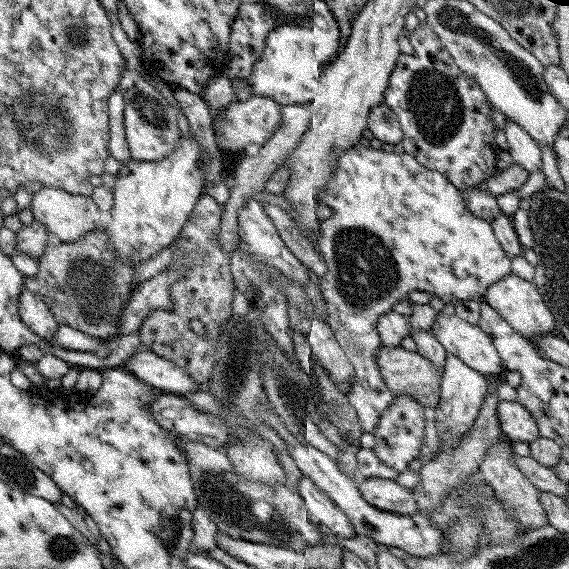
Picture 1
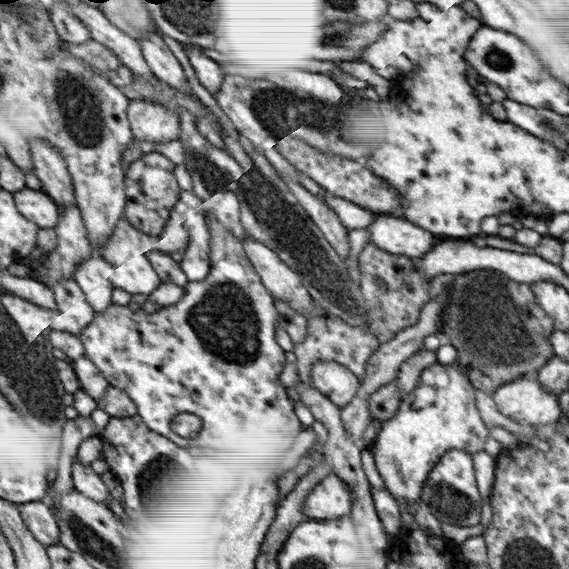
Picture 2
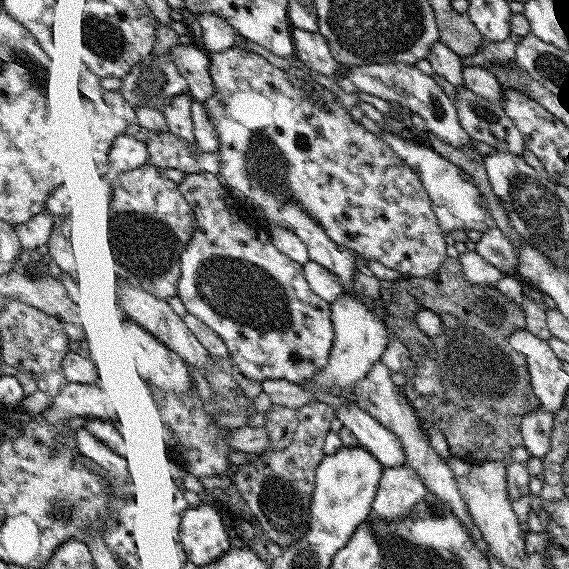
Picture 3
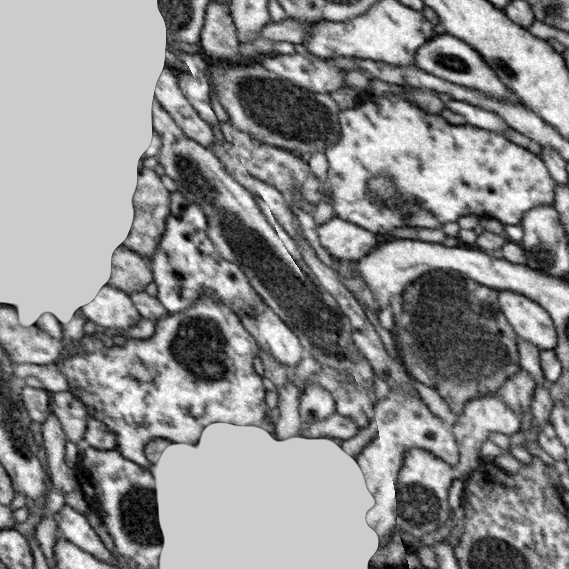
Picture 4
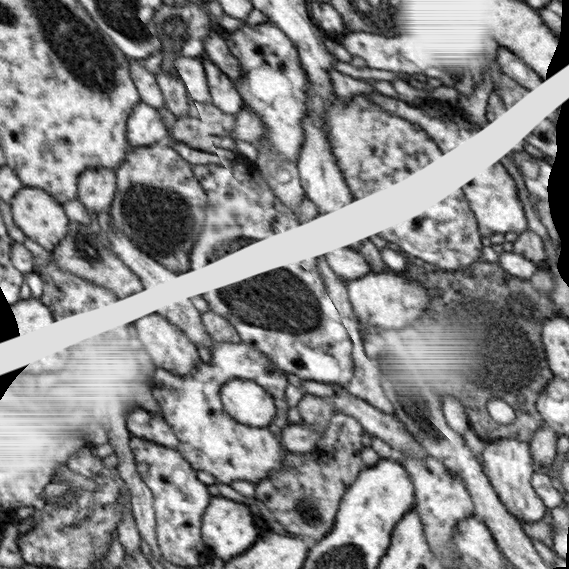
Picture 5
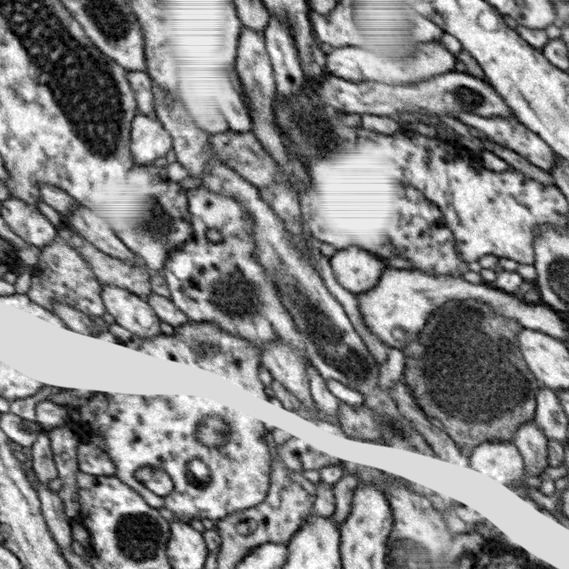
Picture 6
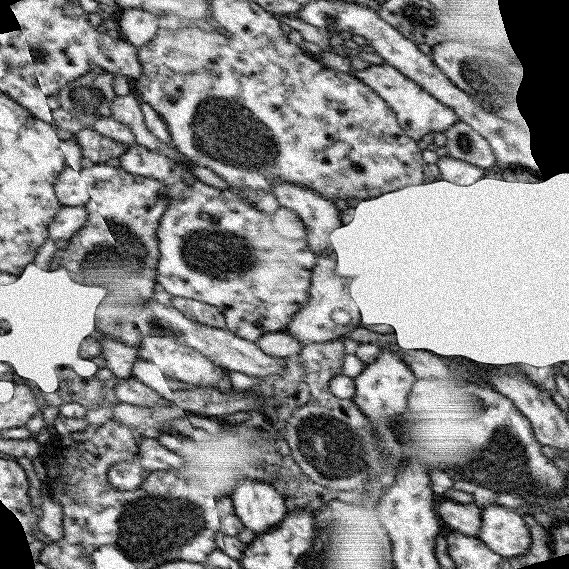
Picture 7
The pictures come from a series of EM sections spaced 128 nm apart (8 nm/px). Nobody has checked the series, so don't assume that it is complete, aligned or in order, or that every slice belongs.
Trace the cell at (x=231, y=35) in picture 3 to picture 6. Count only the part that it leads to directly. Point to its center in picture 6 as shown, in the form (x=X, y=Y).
(x=252, y=11)

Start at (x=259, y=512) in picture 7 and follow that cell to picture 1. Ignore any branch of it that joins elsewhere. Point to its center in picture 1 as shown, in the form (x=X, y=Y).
(x=383, y=123)

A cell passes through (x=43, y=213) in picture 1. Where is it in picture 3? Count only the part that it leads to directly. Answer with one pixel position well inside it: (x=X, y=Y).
(x=484, y=488)

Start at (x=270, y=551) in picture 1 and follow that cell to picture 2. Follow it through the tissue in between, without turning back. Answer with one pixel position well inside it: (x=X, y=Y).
(x=320, y=86)

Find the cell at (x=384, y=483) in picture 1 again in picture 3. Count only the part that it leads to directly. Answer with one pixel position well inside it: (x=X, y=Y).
(x=127, y=154)

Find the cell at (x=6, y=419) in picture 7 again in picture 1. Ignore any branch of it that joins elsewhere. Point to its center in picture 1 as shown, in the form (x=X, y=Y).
(x=517, y=302)

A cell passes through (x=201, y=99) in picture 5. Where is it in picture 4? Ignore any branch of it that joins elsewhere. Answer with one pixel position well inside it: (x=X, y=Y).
(x=163, y=82)

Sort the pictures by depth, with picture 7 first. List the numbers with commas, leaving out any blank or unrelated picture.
7, 3, 5, 6, 4, 2, 1

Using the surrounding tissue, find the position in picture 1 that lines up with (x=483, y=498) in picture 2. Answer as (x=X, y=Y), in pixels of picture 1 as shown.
(x=117, y=110)

